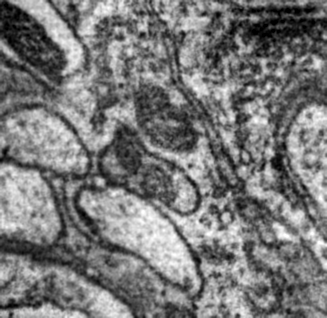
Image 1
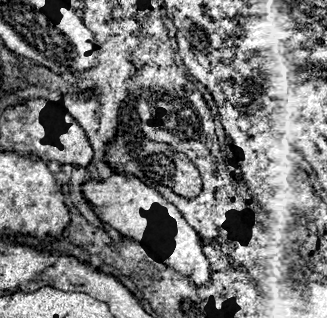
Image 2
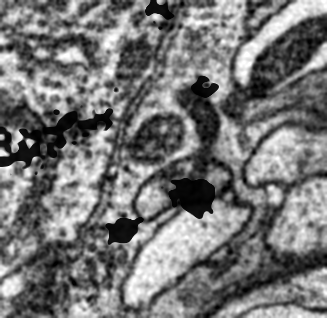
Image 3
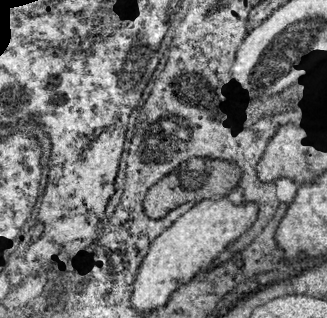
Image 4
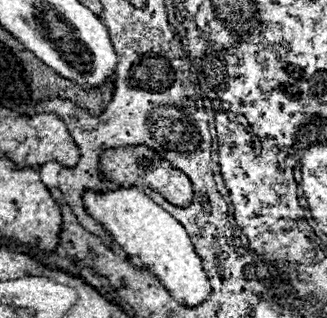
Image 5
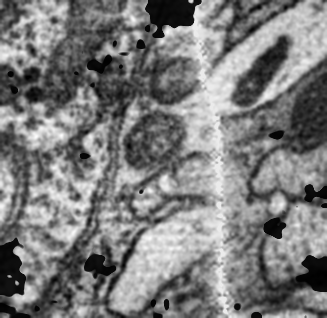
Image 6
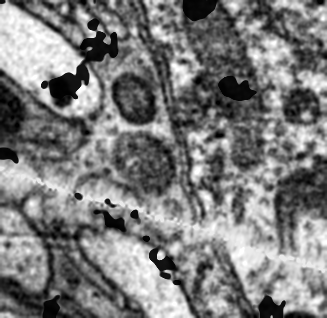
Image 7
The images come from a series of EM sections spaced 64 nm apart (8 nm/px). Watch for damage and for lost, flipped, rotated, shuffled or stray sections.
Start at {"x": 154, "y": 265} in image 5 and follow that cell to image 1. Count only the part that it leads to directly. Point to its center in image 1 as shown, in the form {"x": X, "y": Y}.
{"x": 127, "y": 221}

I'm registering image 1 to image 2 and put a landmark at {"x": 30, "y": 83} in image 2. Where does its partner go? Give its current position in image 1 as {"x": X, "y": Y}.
{"x": 29, "y": 98}

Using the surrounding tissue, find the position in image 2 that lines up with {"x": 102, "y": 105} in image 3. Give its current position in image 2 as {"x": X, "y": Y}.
{"x": 233, "y": 89}

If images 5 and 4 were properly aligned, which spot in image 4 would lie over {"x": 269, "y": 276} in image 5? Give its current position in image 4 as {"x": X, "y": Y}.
{"x": 64, "y": 289}

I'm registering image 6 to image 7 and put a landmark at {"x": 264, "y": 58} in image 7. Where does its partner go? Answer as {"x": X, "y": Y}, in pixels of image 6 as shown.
{"x": 40, "y": 39}

